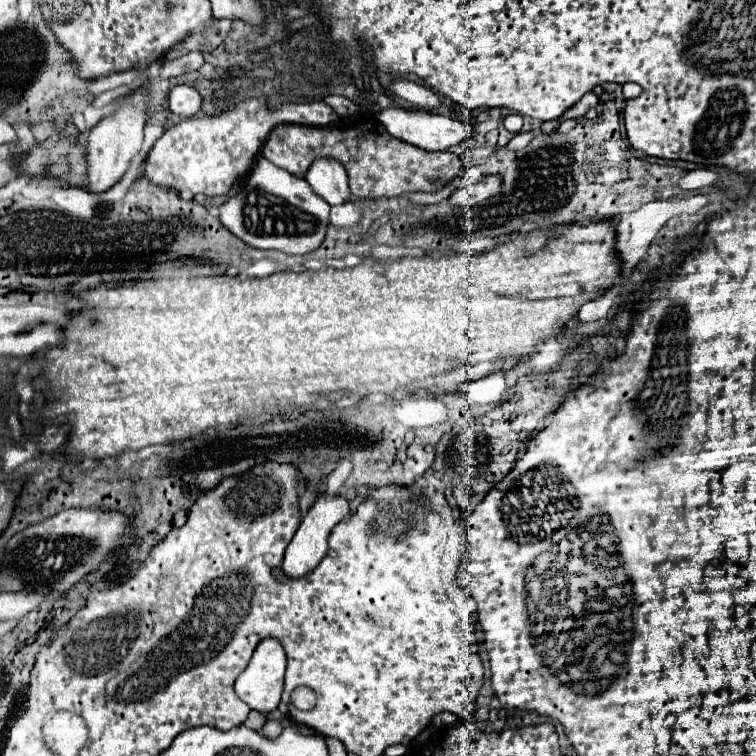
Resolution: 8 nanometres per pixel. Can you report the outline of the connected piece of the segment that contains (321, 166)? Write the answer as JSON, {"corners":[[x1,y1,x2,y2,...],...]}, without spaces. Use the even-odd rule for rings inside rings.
{"corners":[[317,159,309,167,305,181,329,205,341,205,341,203,351,199,347,171,335,159]]}

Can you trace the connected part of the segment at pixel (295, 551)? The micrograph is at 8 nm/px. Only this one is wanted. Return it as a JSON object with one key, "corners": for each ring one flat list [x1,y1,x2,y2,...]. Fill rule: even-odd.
{"corners":[[317,497,317,501,313,503,313,507,309,509,309,513,305,515,305,519,301,521,295,537,291,539,287,551,285,551,285,559,283,559,283,571,287,577,291,579,301,579,303,575,311,573,321,561,323,557,327,555,327,539,333,531,333,527,349,513,349,503,343,499,343,497,333,497,333,499,327,499,327,497]]}

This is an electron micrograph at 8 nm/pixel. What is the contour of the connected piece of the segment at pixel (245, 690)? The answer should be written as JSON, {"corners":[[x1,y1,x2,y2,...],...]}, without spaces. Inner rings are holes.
{"corners":[[265,639,257,645,247,669,237,677,235,693,251,709,259,713,271,713,279,707,283,693,283,677,285,677,285,651,277,639]]}

